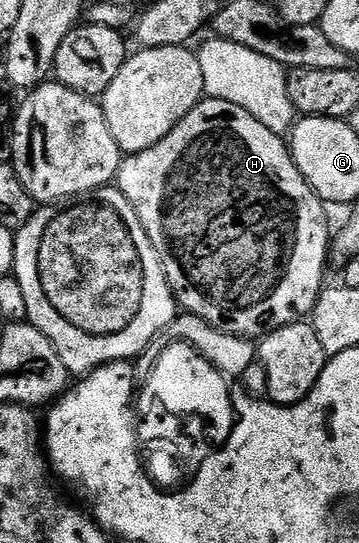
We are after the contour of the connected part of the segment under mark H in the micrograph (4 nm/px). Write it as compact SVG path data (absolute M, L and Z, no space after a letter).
M201 99L193 107L191 114L187 114L187 118L178 122L175 130L171 130L171 134L163 138L163 142L155 142L155 146L126 155L122 159L115 186L124 194L127 202L131 202L133 216L143 226L147 238L151 238L153 248L161 260L161 268L165 271L169 289L173 291L173 297L184 311L203 318L211 326L227 334L246 338L266 336L267 333L288 324L304 321L312 313L322 289L327 284L325 259L328 261L331 256L331 228L329 232L329 220L325 217L327 208L295 166L290 145L282 137L267 130L267 126L263 126L259 118L251 118L251 114L243 110L243 106L235 106L226 100Z

